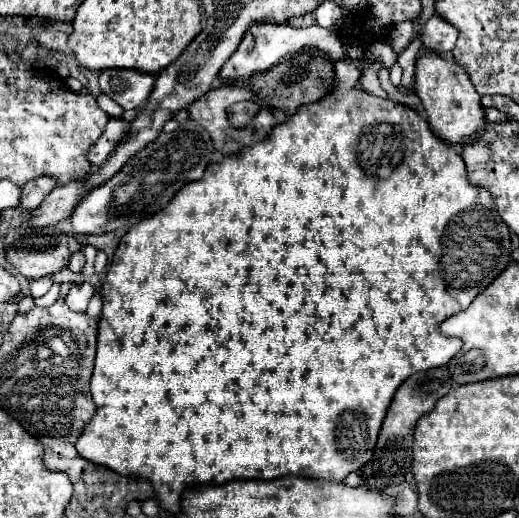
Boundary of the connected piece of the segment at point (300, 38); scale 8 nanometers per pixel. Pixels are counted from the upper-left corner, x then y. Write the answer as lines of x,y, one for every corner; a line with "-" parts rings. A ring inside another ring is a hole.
252,23
244,39
240,41
238,49
232,53
232,57
224,63
220,71
220,81
224,79
236,79
236,77
250,77
260,71
268,71
276,63
288,59
292,53
296,53
300,47
318,47
322,51
328,51
334,59
340,59
346,53
346,45
342,45
340,35
336,29
324,29
324,27
292,27
290,23

